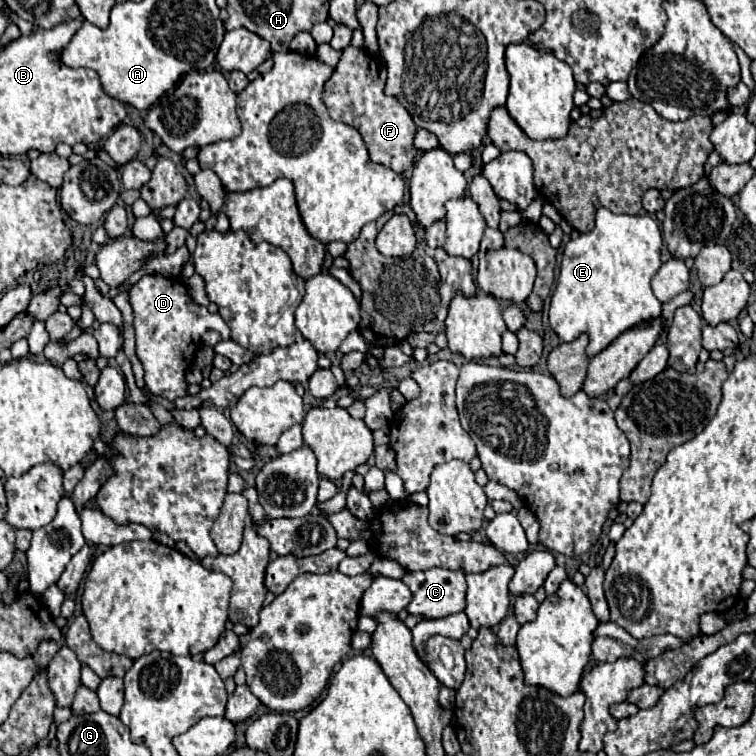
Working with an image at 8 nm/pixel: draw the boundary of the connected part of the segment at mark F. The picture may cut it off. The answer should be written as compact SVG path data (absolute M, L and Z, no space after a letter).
M346 47L332 77L324 85L324 103L334 121L348 123L360 131L374 163L404 173L418 153L414 147L416 125L398 99L384 95L385 81L380 79L379 71L378 60L366 53L366 49Z

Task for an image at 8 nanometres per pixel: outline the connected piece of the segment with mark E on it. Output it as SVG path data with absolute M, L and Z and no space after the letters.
M600 207L596 213L596 225L590 233L578 235L564 245L558 283L550 303L550 327L562 341L574 341L578 335L588 333L590 343L586 353L592 357L608 347L622 331L660 315L660 301L654 297L650 279L660 269L662 235L660 227L650 215L616 215L610 209Z

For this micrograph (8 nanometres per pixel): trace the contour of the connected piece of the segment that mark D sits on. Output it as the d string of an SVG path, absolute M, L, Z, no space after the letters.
M142 277L134 287L130 305L134 311L136 355L144 367L144 383L152 395L166 397L168 401L186 395L186 369L192 365L194 353L200 347L200 337L206 330L220 333L223 340L230 339L230 328L219 313L210 313L206 307L196 305L186 287L178 279Z

